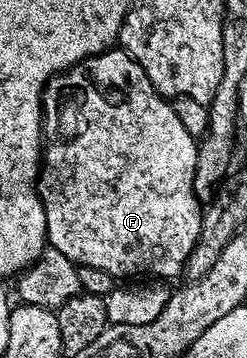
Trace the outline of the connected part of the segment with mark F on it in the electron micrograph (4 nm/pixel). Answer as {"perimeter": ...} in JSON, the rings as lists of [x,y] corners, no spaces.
{"perimeter":[[[111,48],[102,54],[84,59],[74,66],[52,75],[46,81],[46,89],[42,95],[44,107],[44,149],[42,164],[38,175],[38,195],[44,208],[46,221],[46,241],[51,247],[57,249],[78,266],[100,268],[100,272],[108,272],[115,280],[126,280],[129,274],[142,274],[138,276],[153,276],[158,280],[171,280],[177,274],[181,275],[186,269],[186,261],[196,248],[196,240],[200,236],[202,224],[203,203],[199,202],[194,191],[194,177],[196,176],[196,156],[198,155],[198,142],[180,124],[173,105],[155,90],[152,80],[136,64],[132,55],[121,48]]]}

